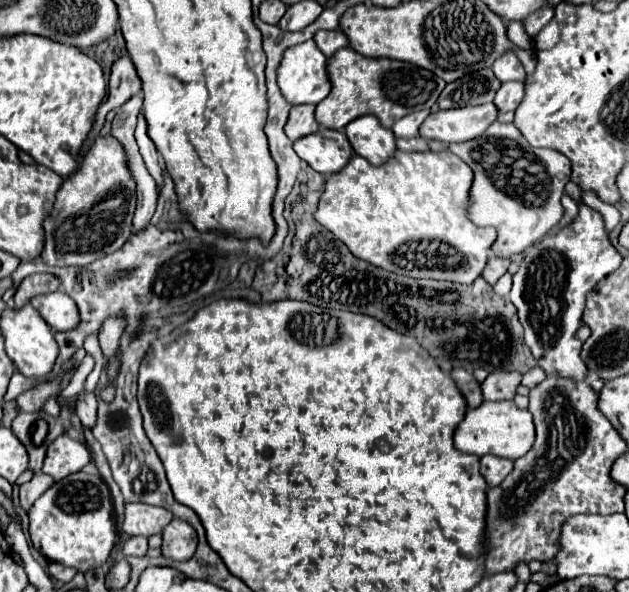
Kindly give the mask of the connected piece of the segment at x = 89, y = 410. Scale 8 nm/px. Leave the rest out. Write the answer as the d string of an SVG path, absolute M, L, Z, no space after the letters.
M82 391L82 393L76 395L74 413L78 415L78 419L80 419L80 423L84 427L92 427L94 425L94 421L96 421L96 407L98 407L98 403L96 403L94 393Z

